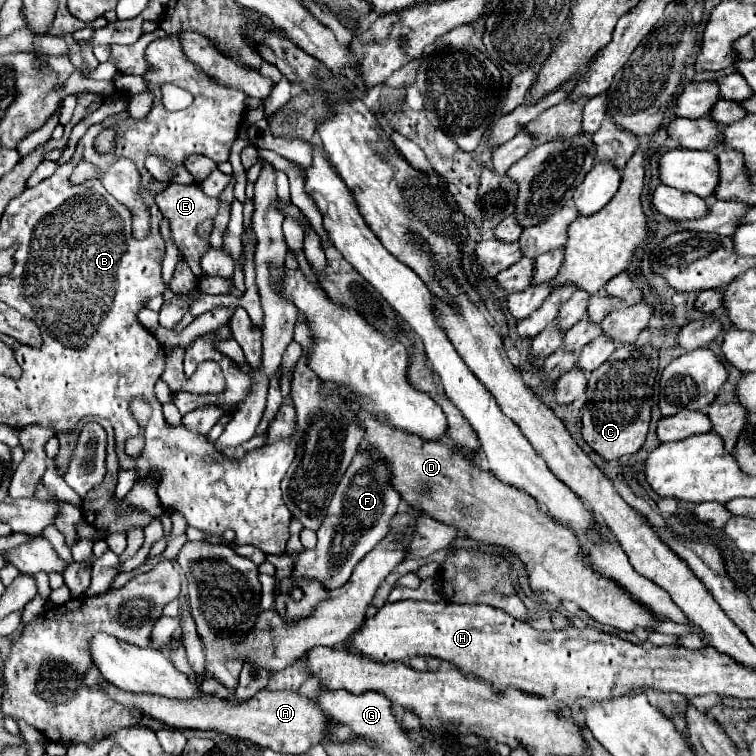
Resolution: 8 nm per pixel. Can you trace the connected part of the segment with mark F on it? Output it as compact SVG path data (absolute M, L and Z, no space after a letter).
M358 451L340 485L336 487L322 527L316 531L316 547L304 549L304 553L296 555L296 575L316 577L332 589L342 587L350 579L356 563L386 537L390 529L388 521L394 517L400 503L400 495L390 487L390 471L386 463L368 457L364 451Z

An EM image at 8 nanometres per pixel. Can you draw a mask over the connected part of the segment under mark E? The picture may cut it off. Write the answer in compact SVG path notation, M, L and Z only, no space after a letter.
M170 183L162 193L156 195L156 203L158 203L162 215L168 219L170 233L172 233L172 241L178 247L178 251L182 253L184 261L190 265L190 269L200 269L198 261L210 249L210 245L208 245L206 239L200 239L196 235L196 227L202 221L216 217L216 213L218 213L218 199L204 195L198 185L178 185L178 183Z

